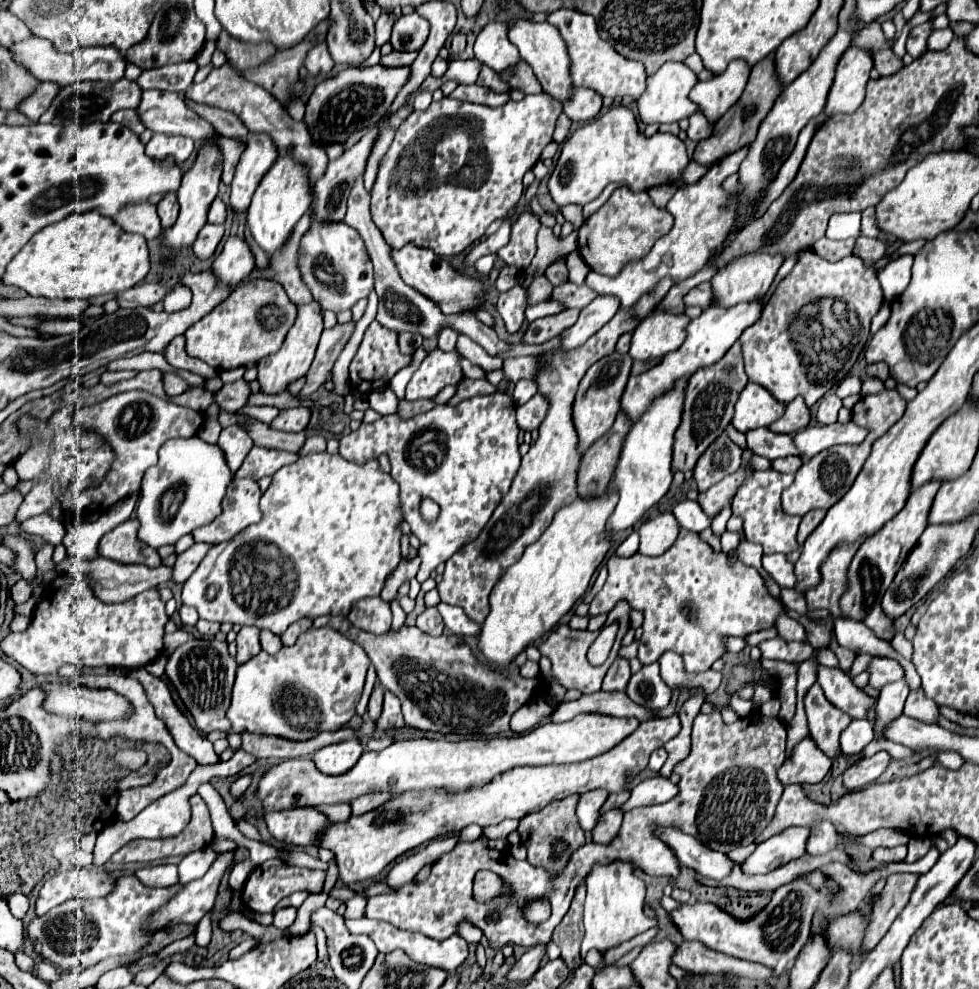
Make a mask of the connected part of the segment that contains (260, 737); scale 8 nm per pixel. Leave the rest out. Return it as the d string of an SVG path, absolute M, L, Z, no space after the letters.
M343 728L343 730L337 730L335 734L319 734L319 738L311 738L307 742L291 742L291 740L267 736L267 734L243 734L243 750L249 754L255 754L257 758L291 760L291 758L309 756L323 746L329 746L347 738L357 738L355 730Z

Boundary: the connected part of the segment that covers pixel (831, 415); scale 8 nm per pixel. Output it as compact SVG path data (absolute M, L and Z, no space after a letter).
M831 390L829 394L825 394L819 402L819 408L817 408L817 414L815 414L815 420L821 424L821 426L827 426L827 424L833 424L837 422L837 412L841 408L841 398L835 396L835 392Z

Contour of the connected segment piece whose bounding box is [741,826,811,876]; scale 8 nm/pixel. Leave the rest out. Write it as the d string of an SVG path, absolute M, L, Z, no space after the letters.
M791 828L785 830L783 834L777 834L775 838L769 838L761 842L755 852L741 862L741 870L747 876L753 874L767 874L773 872L775 868L799 858L805 854L805 844L807 844L807 834L809 828Z

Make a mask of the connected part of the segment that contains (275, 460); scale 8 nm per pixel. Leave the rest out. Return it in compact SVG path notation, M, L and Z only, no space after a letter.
M253 446L251 452L247 454L243 466L237 470L235 478L255 478L261 480L263 476L273 476L279 468L285 464L297 462L299 456L291 452L281 452L281 450L269 450L261 446Z

